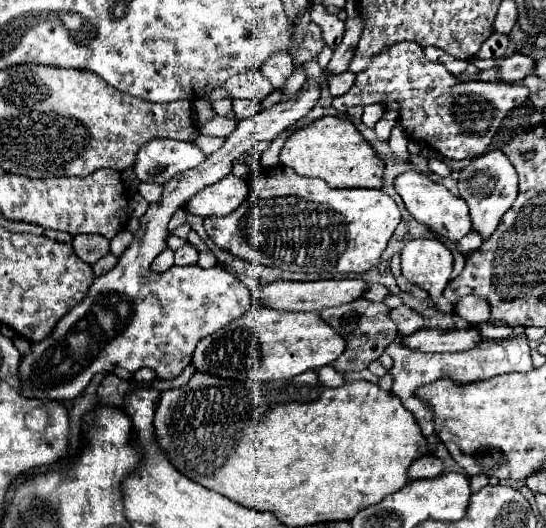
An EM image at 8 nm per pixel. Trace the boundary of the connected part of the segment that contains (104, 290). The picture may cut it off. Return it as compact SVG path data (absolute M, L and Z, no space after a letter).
M308 81L290 101L262 109L258 117L238 123L234 135L225 139L223 146L208 155L200 167L190 173L180 173L170 185L164 185L162 199L150 205L140 219L140 231L134 235L132 245L124 251L118 265L106 275L96 277L90 293L58 321L54 333L50 333L46 341L32 345L32 353L22 359L20 373L26 397L74 399L86 389L90 379L102 371L130 379L136 369L148 367L156 373L156 379L176 379L190 365L194 347L202 337L222 329L250 309L252 299L248 289L220 265L210 269L188 265L154 273L150 263L152 257L166 249L168 219L176 209L184 207L186 201L206 185L226 177L234 163L254 152L255 143L272 141L294 121L302 119L316 105L318 97L320 83Z

